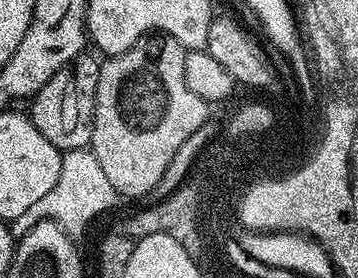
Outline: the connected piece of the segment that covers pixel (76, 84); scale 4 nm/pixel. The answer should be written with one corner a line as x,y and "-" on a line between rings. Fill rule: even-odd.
88,54
77,55
71,65
54,73
54,77
50,77
50,81
46,81
40,92
30,99
32,124
36,126
38,133
42,133
42,137
46,137
46,141
50,141
50,145
54,145
62,153
85,150
92,141
92,114
98,93
101,60
95,54

